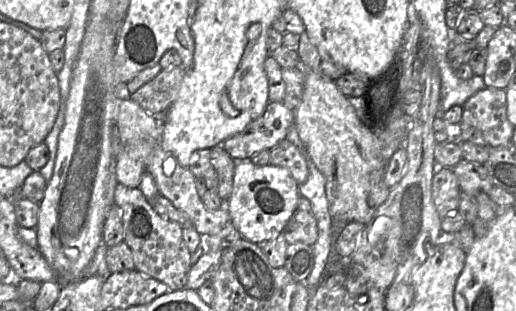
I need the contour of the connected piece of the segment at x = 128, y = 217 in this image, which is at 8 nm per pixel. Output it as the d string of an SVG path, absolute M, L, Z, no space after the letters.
M118 183L113 203L122 211L124 243L132 251L135 269L163 282L169 291L184 289L191 267L191 253L183 241L183 227L157 214L138 188L129 188Z

